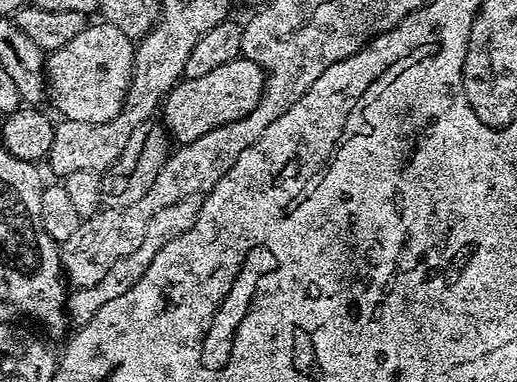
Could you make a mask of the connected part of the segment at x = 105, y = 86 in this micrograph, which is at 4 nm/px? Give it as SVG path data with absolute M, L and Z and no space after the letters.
M103 20L93 21L70 44L51 51L46 58L46 73L50 102L70 120L82 120L86 124L106 124L118 116L124 107L128 90L132 87L134 64L133 39L127 38L114 24Z

